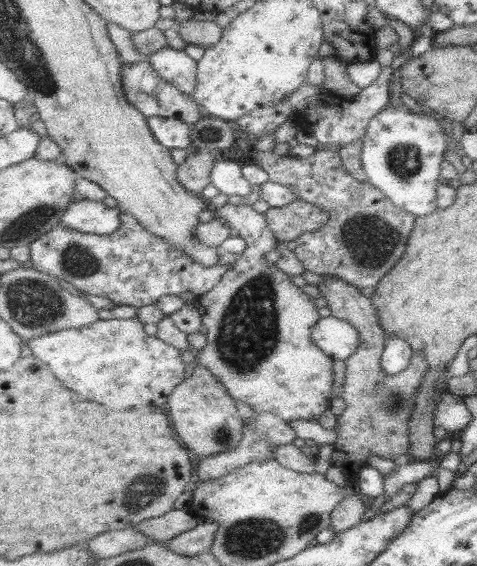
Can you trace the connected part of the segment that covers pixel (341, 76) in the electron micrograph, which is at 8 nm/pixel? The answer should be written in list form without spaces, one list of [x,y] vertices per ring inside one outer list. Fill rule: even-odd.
[[[337,55],[329,56],[324,60],[325,73],[327,75],[325,86],[327,89],[351,101],[357,100],[363,93],[363,88],[359,87],[348,73],[348,67],[351,63],[345,63]]]

